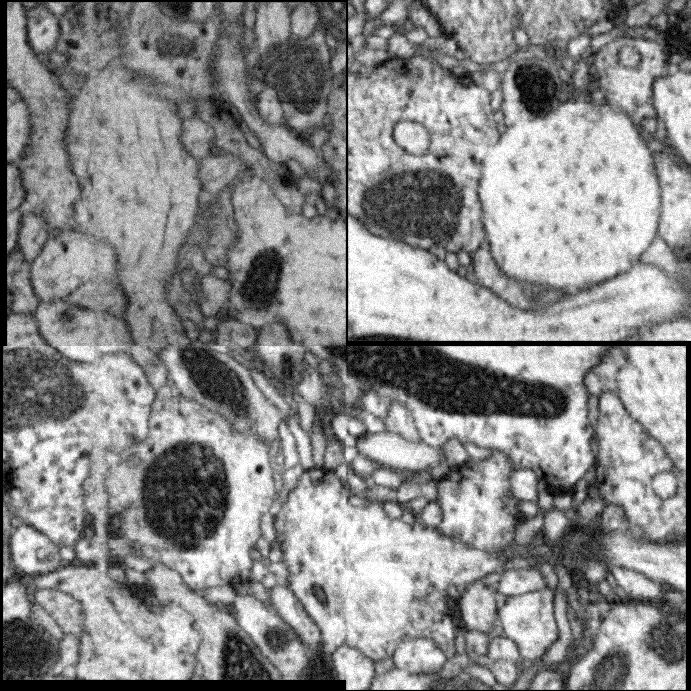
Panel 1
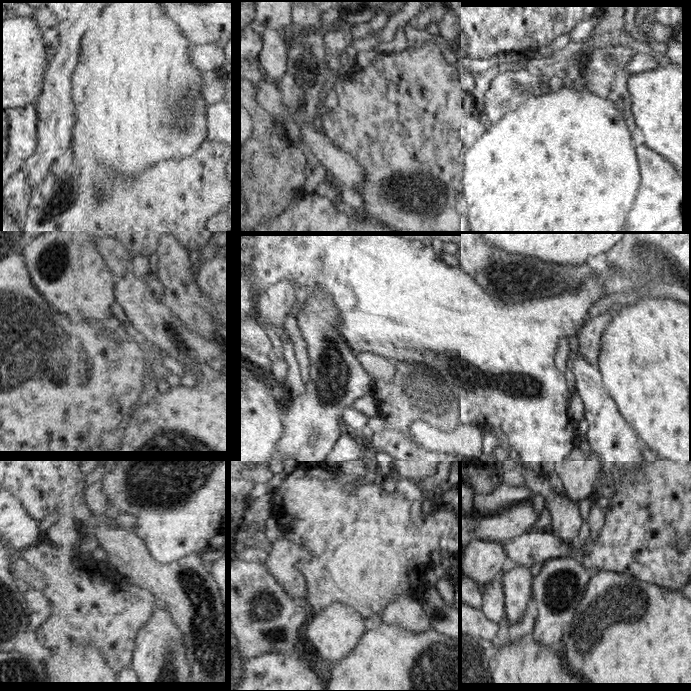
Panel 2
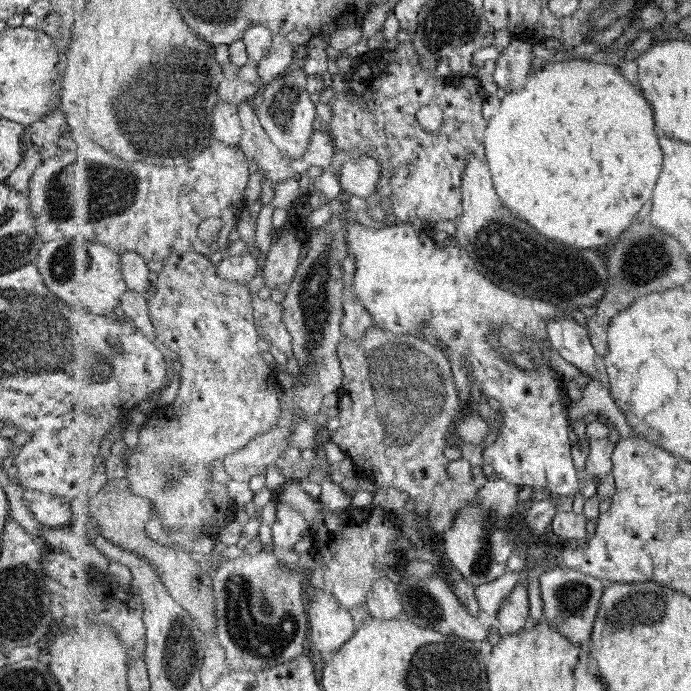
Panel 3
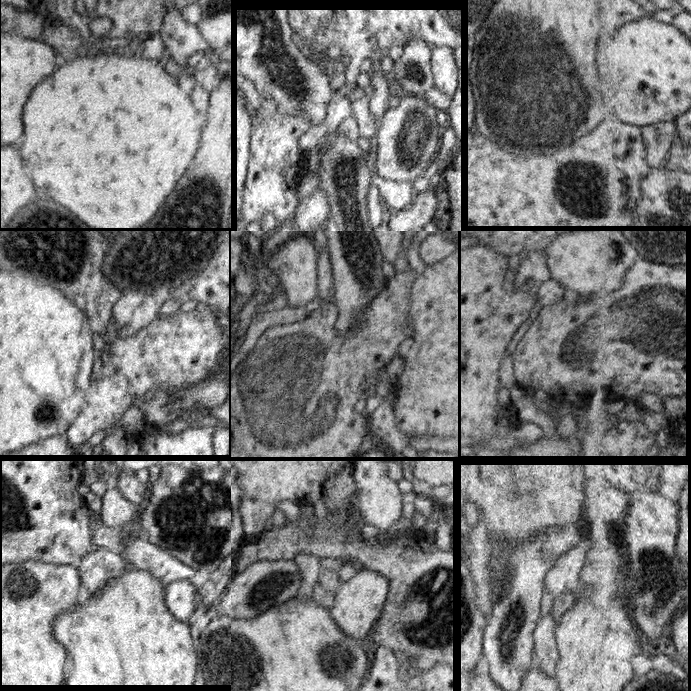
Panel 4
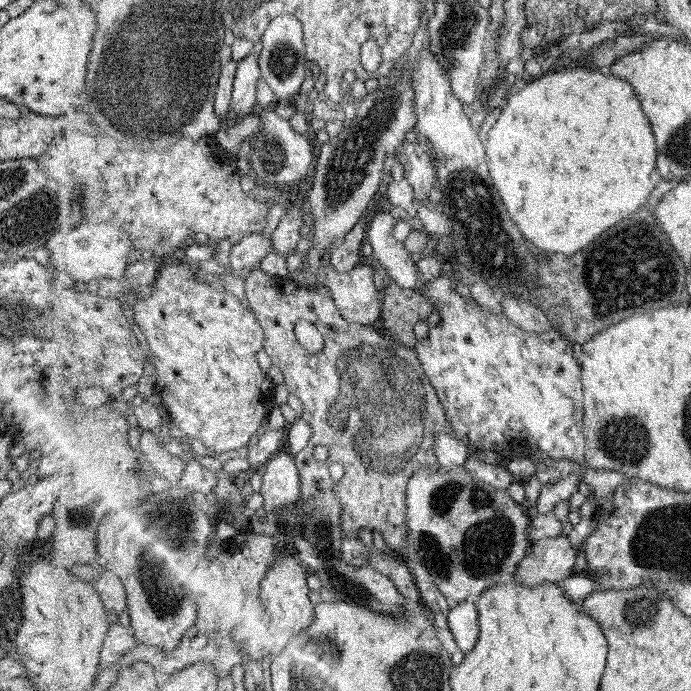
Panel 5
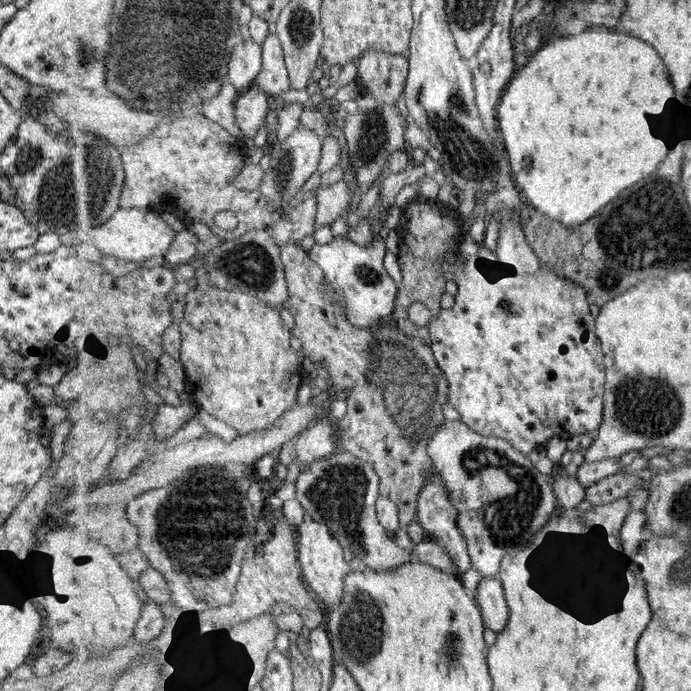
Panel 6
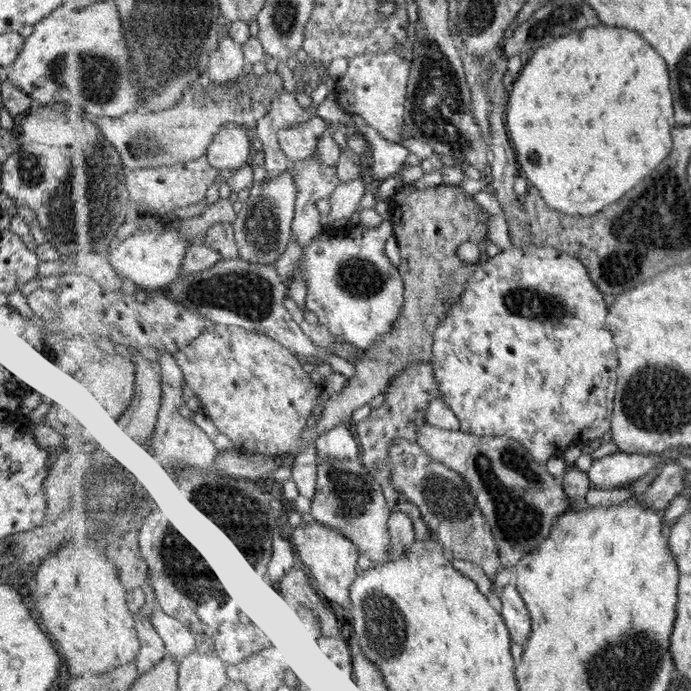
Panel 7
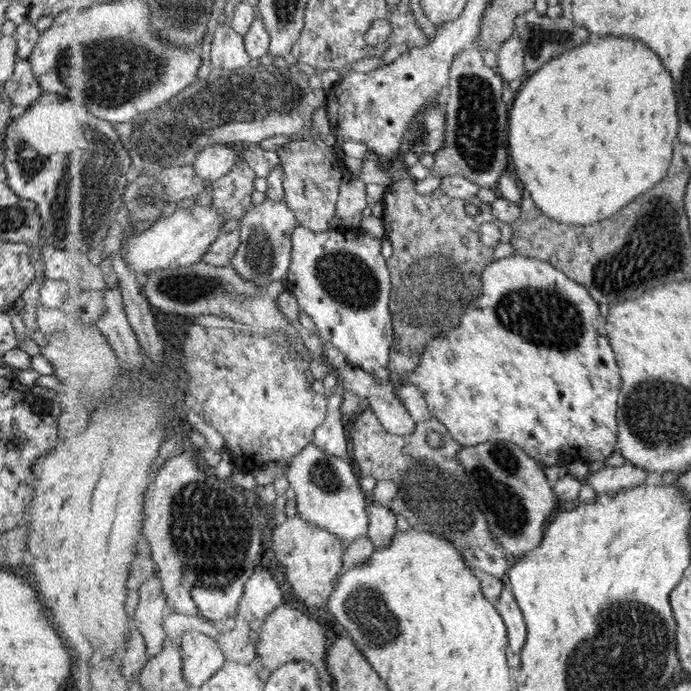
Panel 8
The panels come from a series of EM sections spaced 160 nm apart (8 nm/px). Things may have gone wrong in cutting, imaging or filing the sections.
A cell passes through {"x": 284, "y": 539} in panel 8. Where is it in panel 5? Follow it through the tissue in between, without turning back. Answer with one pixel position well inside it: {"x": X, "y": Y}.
{"x": 285, "y": 590}

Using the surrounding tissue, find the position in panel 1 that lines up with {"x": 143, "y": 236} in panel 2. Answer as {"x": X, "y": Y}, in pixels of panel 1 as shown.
{"x": 165, "y": 281}

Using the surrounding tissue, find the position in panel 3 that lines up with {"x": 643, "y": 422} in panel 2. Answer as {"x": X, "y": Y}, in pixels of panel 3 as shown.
{"x": 651, "y": 421}

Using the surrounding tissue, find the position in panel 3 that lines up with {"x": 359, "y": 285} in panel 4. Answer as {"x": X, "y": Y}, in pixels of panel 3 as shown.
{"x": 322, "y": 286}

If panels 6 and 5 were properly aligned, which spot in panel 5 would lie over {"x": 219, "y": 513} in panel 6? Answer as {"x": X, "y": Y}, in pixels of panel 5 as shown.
{"x": 185, "y": 521}

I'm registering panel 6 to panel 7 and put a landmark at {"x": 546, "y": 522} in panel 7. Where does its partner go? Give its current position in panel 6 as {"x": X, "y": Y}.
{"x": 530, "y": 513}

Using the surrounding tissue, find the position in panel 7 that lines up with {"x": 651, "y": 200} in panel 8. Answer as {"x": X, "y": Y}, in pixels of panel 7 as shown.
{"x": 658, "y": 179}

